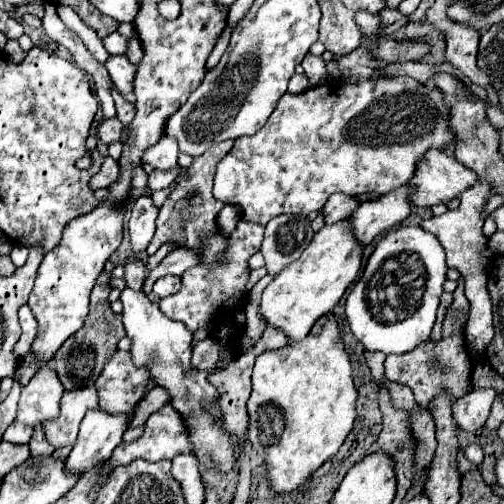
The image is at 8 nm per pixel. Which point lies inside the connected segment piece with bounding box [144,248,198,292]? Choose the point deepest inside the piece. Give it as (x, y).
(178, 261)

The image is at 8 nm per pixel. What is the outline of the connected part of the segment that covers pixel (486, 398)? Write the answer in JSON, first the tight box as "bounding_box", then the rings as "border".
{"bounding_box":[452,388,496,432],"border":[[[474,388],[472,392],[458,398],[452,404],[452,418],[456,418],[458,428],[466,432],[480,430],[490,414],[494,398],[496,398],[496,390],[492,388],[484,388],[484,390]]]}

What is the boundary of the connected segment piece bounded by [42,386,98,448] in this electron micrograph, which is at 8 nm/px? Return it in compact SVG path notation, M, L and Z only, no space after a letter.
M74 388L72 392L64 392L60 400L60 414L56 420L46 420L44 434L46 440L54 446L74 446L80 422L88 408L98 408L96 388Z

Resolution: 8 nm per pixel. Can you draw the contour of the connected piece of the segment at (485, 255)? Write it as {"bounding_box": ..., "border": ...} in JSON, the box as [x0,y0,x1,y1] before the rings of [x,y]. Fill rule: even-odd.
{"bounding_box":[422,178,496,354],"border":[[[478,178],[468,192],[462,192],[460,206],[452,212],[444,212],[442,216],[432,216],[428,220],[422,220],[422,228],[434,234],[440,244],[446,250],[446,264],[450,268],[456,268],[466,282],[466,298],[470,302],[470,318],[466,326],[466,340],[470,350],[482,354],[486,346],[490,344],[494,336],[494,324],[492,324],[492,304],[490,304],[490,294],[486,288],[488,282],[488,266],[496,258],[492,250],[488,248],[488,238],[482,234],[482,224],[484,224],[484,206],[488,198],[492,196],[492,182],[486,178]]]}

